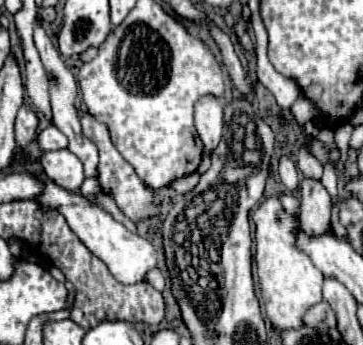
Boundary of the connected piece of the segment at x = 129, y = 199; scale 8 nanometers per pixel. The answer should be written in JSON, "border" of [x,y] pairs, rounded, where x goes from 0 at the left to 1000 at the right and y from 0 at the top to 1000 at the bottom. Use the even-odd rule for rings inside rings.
{"border":[[[248,328],[220,333],[220,357],[226,357],[226,391],[231,391],[237,403],[248,403],[248,409],[270,426],[270,443],[275,443],[270,525],[275,525],[281,548],[287,548],[292,559],[303,559],[303,571],[320,583],[320,594],[342,612],[342,623],[358,629],[369,646],[435,623],[441,594],[435,594],[435,583],[430,583],[430,559],[413,554],[413,548],[391,530],[391,519],[375,507],[369,484],[364,484],[364,478],[331,449],[331,438],[314,426],[309,403],[303,403],[303,386],[298,386],[298,368],[292,368],[287,357],[264,351]]]}

